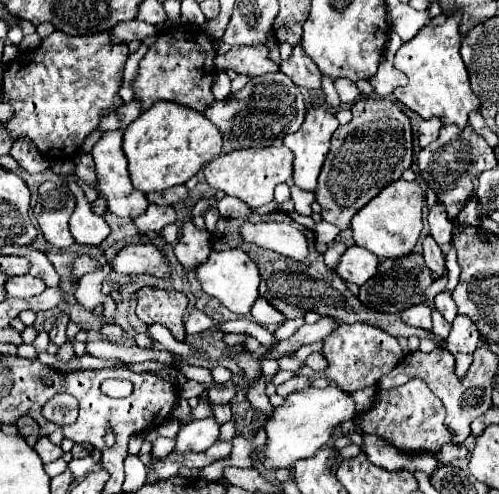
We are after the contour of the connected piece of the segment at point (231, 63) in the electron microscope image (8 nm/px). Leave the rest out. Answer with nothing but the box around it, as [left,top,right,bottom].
[214,44,278,78]

